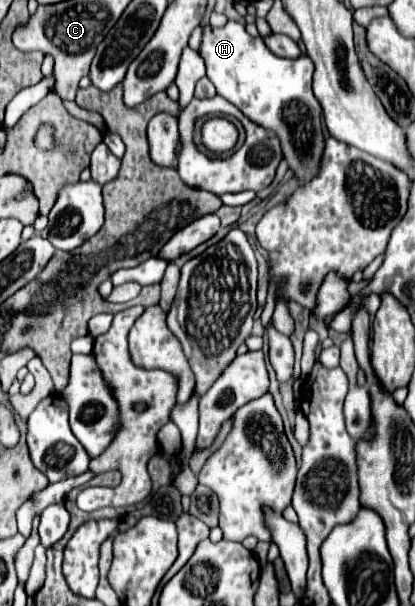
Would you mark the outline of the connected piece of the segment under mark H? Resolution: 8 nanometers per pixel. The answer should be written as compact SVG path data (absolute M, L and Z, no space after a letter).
M234 20L224 28L206 26L200 54L206 62L206 76L214 84L216 94L234 104L252 122L278 136L282 156L288 162L292 176L300 184L316 178L324 152L324 132L322 106L312 92L312 60L306 54L296 60L278 58L260 36L250 36L244 24Z

